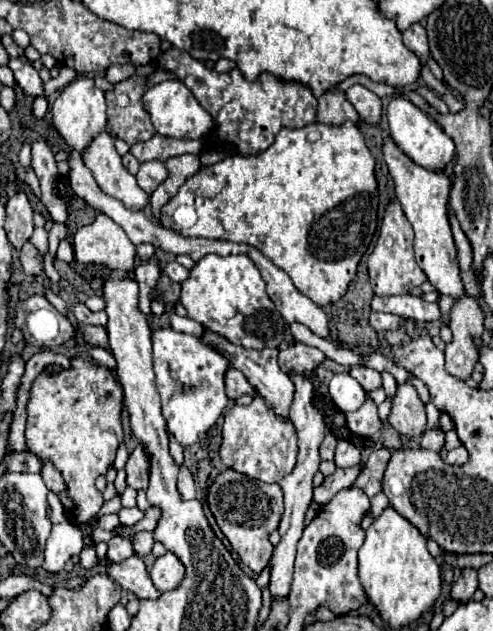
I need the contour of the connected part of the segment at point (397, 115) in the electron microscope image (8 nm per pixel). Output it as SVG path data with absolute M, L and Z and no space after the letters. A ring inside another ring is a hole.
M393 98L387 106L387 120L391 128L391 138L395 144L419 166L427 170L439 170L449 164L449 160L455 154L455 144L453 140L437 126L435 120L429 120L427 114L411 104L407 98Z

